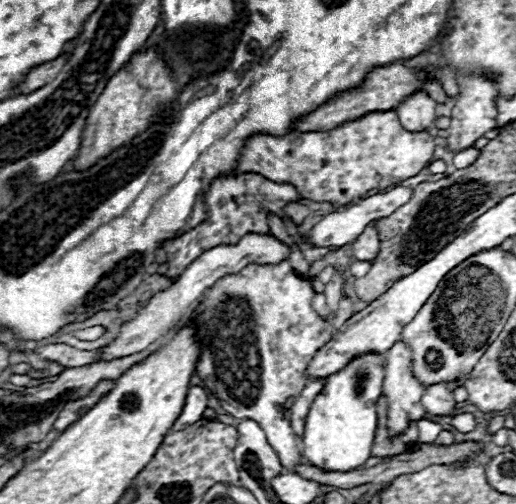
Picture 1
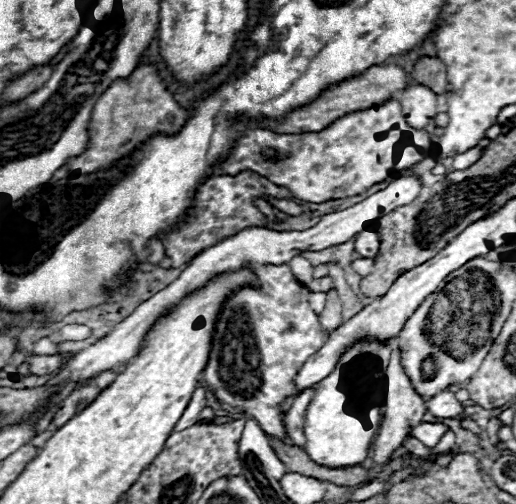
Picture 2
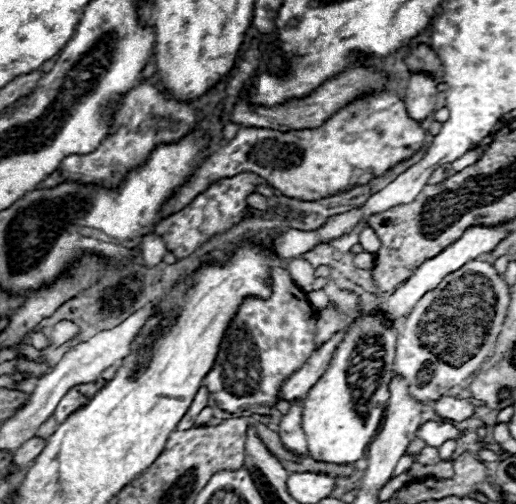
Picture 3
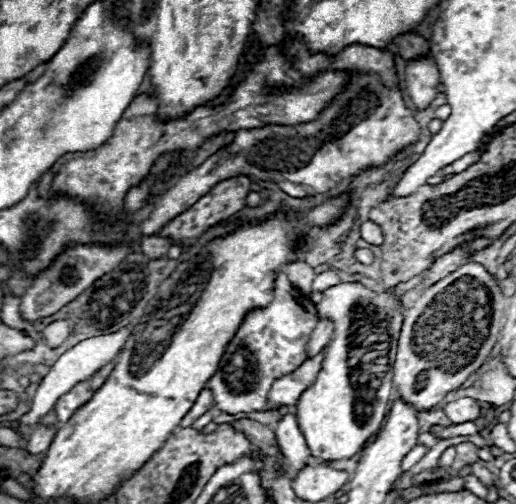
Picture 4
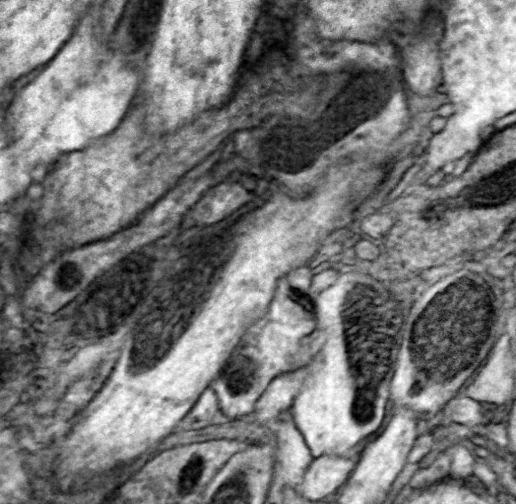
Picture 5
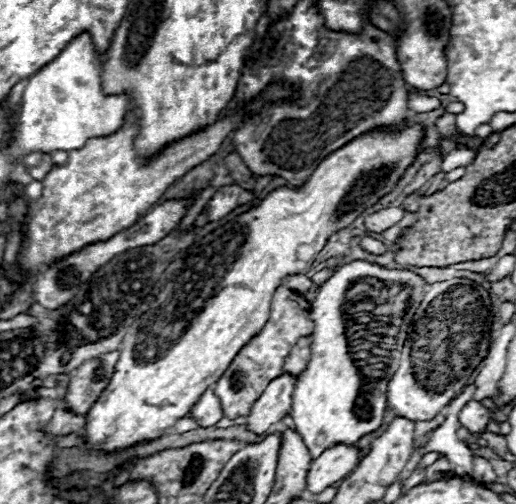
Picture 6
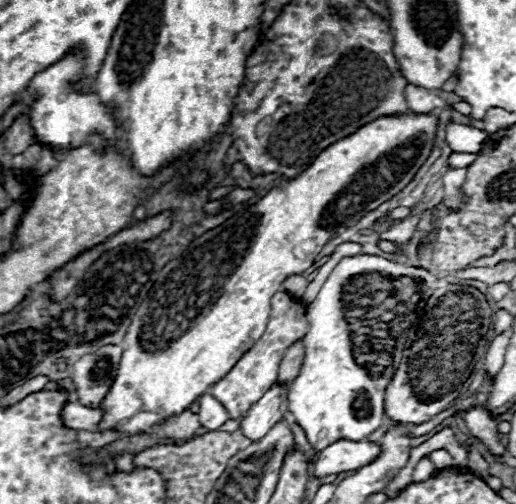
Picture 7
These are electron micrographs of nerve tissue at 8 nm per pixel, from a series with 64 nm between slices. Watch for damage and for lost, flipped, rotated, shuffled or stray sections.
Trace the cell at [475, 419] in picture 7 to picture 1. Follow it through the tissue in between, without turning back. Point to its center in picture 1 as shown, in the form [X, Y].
[439, 401]

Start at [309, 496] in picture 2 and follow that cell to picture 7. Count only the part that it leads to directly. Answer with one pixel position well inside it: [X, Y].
[344, 455]

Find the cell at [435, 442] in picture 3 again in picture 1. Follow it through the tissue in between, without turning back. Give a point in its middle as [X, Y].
[428, 431]

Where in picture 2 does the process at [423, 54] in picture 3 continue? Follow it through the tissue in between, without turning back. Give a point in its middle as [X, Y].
[430, 71]

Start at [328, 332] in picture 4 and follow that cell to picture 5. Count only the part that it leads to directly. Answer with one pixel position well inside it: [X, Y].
[309, 350]

